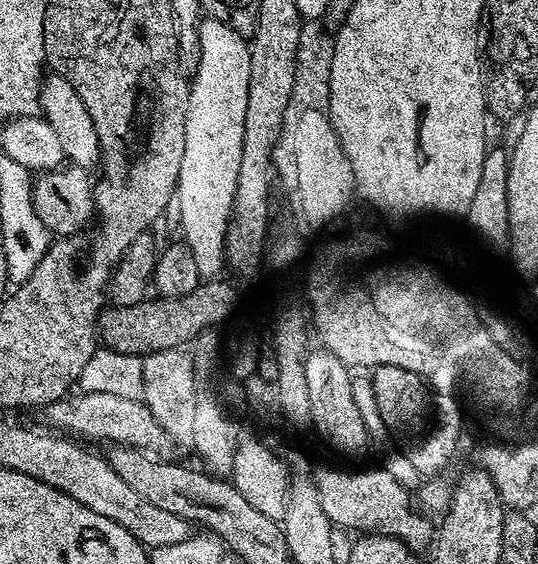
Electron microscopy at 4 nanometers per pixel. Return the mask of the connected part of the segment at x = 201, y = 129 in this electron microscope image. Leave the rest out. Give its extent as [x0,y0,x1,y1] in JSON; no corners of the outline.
[175,17,251,277]

